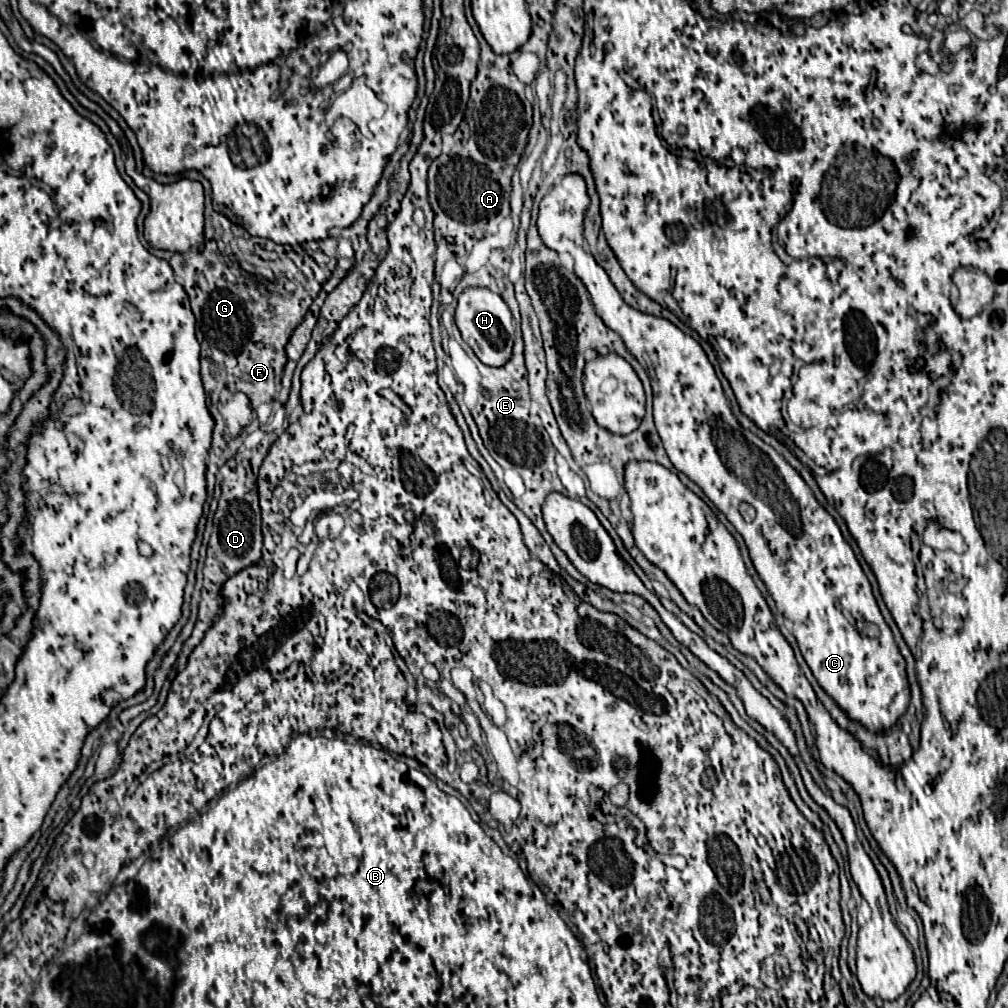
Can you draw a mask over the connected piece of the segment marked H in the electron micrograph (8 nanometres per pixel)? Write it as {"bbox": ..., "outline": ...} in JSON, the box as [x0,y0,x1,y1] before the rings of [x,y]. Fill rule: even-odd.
{"bbox":[456,288,514,368],"outline":[[[488,288],[464,290],[458,298],[456,326],[460,328],[464,342],[474,350],[482,364],[500,368],[510,360],[514,348],[514,324],[508,304],[498,294],[492,294]]]}

